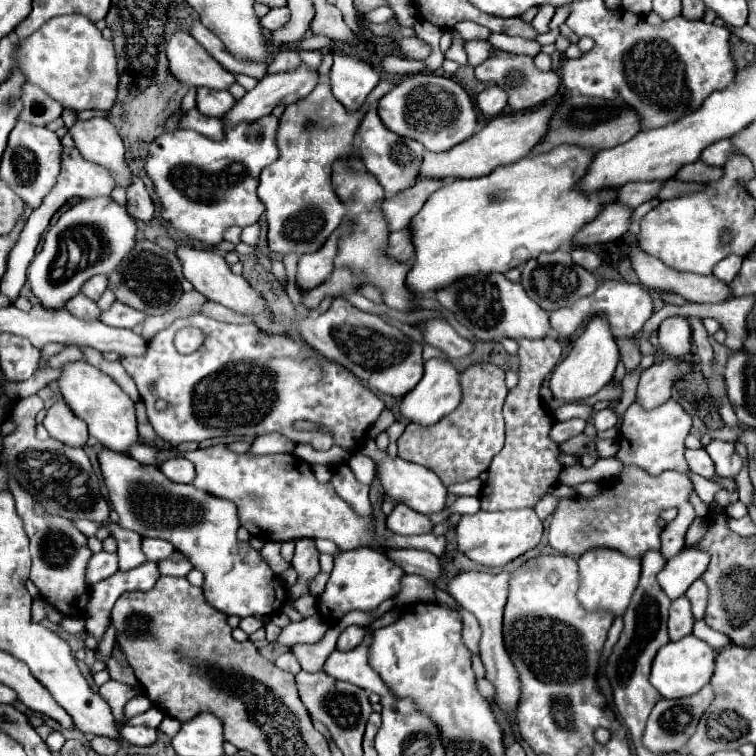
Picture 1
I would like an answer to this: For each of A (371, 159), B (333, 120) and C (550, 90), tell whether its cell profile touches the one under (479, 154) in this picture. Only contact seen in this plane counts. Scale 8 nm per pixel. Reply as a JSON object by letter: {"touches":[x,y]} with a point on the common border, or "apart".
{"A":{"touches":[421,163]},"B":"apart","C":{"touches":[535,107]}}

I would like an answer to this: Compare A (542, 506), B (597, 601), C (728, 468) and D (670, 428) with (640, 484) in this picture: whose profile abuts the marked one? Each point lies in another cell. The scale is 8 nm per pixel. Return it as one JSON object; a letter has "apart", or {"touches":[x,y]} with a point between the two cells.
{"A":{"touches":[555,508]},"B":{"touches":[610,548]},"C":"apart","D":{"touches":[662,472]}}

